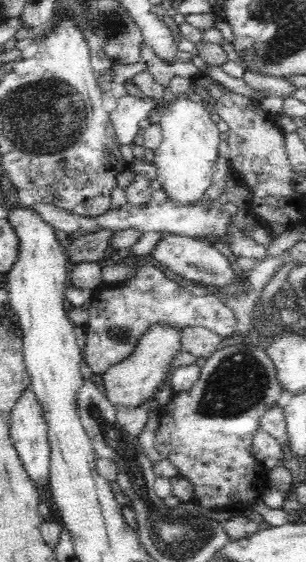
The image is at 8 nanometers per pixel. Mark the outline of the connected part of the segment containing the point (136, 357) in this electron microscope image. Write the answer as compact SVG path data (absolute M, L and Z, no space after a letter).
M150 327L130 357L126 357L122 363L110 367L97 378L106 399L116 411L146 406L157 392L157 387L161 384L173 355L176 355L180 349L182 349L180 330L172 329L172 327Z

